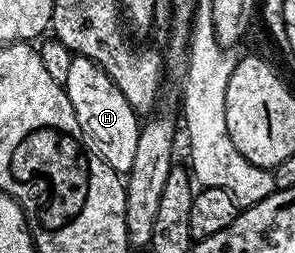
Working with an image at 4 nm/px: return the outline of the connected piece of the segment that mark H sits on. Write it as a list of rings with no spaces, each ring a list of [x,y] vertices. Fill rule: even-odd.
[[[77,54],[73,55],[68,76],[62,85],[76,113],[83,139],[90,145],[90,149],[108,162],[114,172],[119,174],[130,172],[133,159],[136,158],[141,123],[138,113],[123,92],[115,86],[103,68],[91,59]]]

